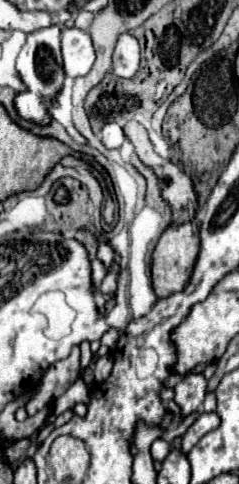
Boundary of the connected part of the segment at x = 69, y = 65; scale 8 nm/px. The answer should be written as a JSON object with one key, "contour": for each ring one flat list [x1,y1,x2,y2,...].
{"contour":[[77,27,61,29,61,49,63,49,63,67,67,77,87,75,95,63,95,49,91,35]]}

